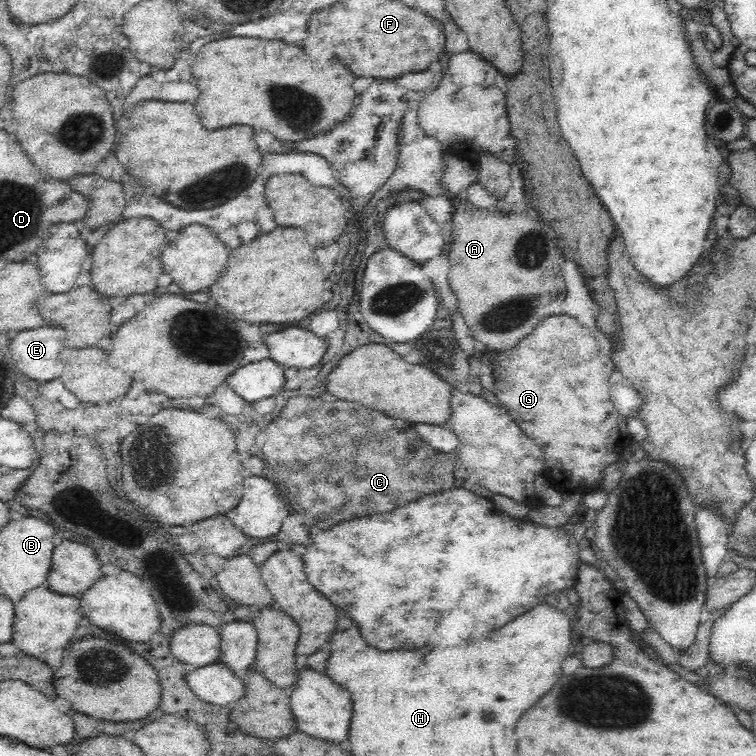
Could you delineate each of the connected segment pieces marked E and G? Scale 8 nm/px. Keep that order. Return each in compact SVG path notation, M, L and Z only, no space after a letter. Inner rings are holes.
M34 328L20 332L12 344L14 364L32 380L50 382L62 374L60 350L66 346L66 333L63 328Z
M564 313L549 316L519 343L508 352L492 355L491 365L496 380L492 392L526 436L541 447L545 458L543 474L552 487L562 494L583 493L602 485L605 479L603 470L621 458L633 438L627 431L627 417L616 412L608 394L610 384L604 368L608 366L610 370L610 364L598 348L592 324L582 326L577 318Z

